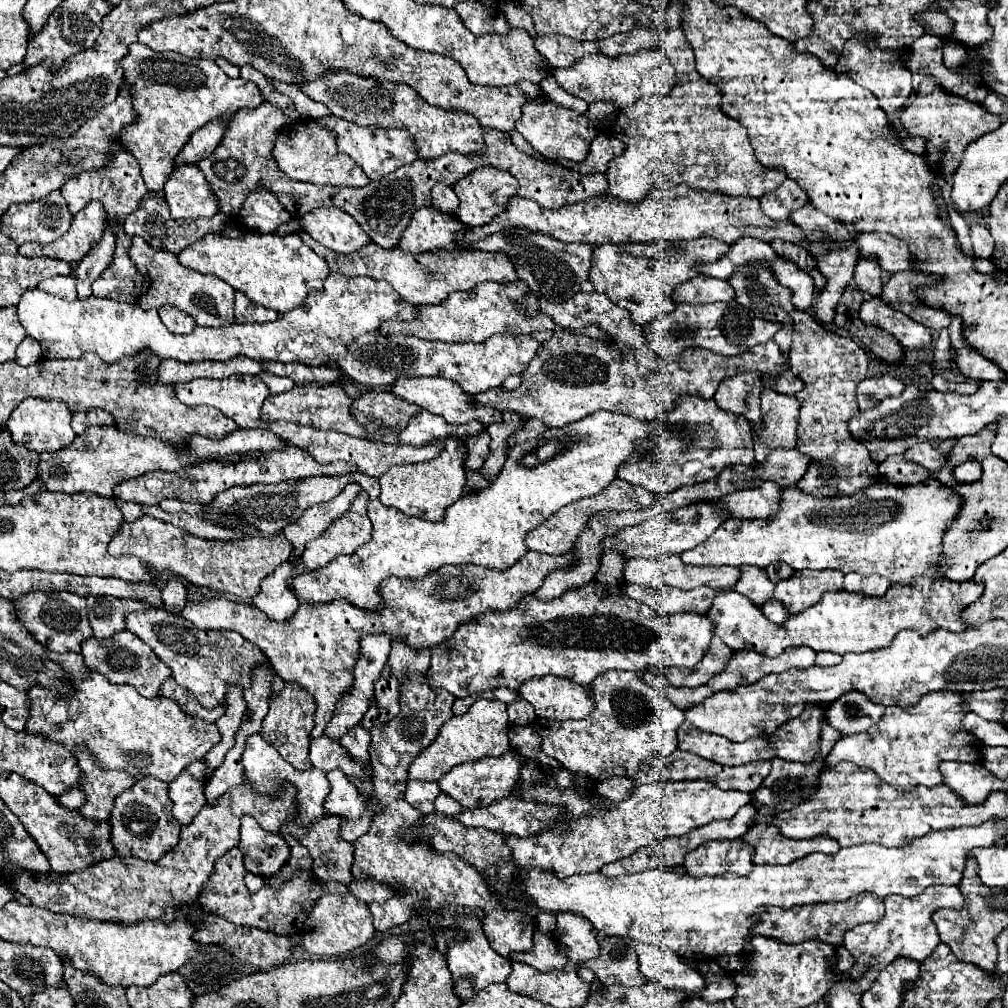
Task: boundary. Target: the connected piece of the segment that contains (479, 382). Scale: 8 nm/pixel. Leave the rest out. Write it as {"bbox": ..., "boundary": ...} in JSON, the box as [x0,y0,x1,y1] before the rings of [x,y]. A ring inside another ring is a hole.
{"bbox":[17,274,539,394],"boundary":[[[329,274],[323,290],[311,292],[301,306],[265,324],[235,324],[223,328],[195,328],[191,334],[171,334],[157,310],[141,310],[137,304],[125,304],[109,298],[87,298],[65,302],[39,288],[27,290],[17,304],[17,314],[27,334],[35,338],[43,352],[51,358],[79,358],[87,352],[99,354],[105,362],[121,356],[133,356],[149,350],[165,360],[199,362],[199,360],[231,360],[247,356],[257,362],[301,362],[305,366],[337,366],[355,382],[371,388],[389,388],[395,378],[443,376],[459,382],[469,394],[481,394],[501,386],[511,374],[525,372],[535,356],[539,342],[531,336],[497,334],[483,344],[447,344],[413,336],[383,336],[379,326],[383,320],[417,318],[417,306],[405,302],[385,280],[349,278]]]}

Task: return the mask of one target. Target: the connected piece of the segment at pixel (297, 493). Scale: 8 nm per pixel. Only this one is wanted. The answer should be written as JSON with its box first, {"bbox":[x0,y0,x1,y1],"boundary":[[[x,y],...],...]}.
{"bbox":[159,472,379,536],"boundary":[[[351,472],[345,476],[309,476],[303,478],[301,482],[279,482],[279,484],[255,484],[255,486],[233,486],[221,494],[217,494],[215,502],[209,508],[203,508],[199,504],[189,504],[189,502],[181,502],[181,500],[161,500],[159,506],[165,512],[171,514],[179,514],[179,512],[189,512],[189,514],[201,514],[203,510],[209,512],[213,518],[221,516],[221,514],[239,514],[245,522],[253,524],[261,534],[265,536],[273,536],[279,530],[283,530],[287,524],[297,522],[301,518],[301,514],[315,504],[321,502],[329,502],[333,500],[347,484],[359,484],[371,498],[379,496],[379,482],[375,478],[363,476],[359,472]]]}

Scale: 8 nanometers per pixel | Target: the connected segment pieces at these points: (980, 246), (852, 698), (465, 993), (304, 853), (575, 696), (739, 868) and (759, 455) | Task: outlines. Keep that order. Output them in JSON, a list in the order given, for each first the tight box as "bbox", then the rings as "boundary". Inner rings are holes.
[{"bbox":[971,224,993,258],"boundary":[[[979,224],[971,226],[971,242],[973,242],[973,254],[977,258],[991,258],[993,256],[993,238],[991,232]]]},{"bbox":[827,692,883,736],"boundary":[[[849,692],[837,698],[827,712],[829,724],[843,736],[865,732],[875,726],[883,716],[883,706],[871,702],[861,692]]]},{"bbox":[455,980,475,1002],"boundary":[[[463,980],[463,982],[455,982],[455,994],[463,1000],[463,1002],[467,1002],[467,1000],[471,1000],[473,996],[475,996],[475,992],[473,992],[473,984],[469,984],[469,980]]]},{"bbox":[265,832,313,888],"boundary":[[[277,832],[277,834],[287,842],[287,846],[289,846],[289,850],[291,850],[291,856],[289,856],[289,862],[285,862],[283,870],[279,870],[279,874],[273,874],[273,878],[265,878],[265,882],[267,882],[269,886],[273,886],[273,888],[283,886],[285,880],[291,880],[291,876],[293,876],[297,870],[309,872],[311,866],[313,866],[313,858],[311,858],[309,850],[307,850],[297,838],[293,838],[291,834],[281,834],[281,832]]]},{"bbox":[519,676,593,720],"boundary":[[[545,676],[545,678],[531,678],[519,686],[519,694],[535,708],[539,718],[547,720],[581,720],[593,712],[593,698],[589,686],[579,686],[565,678]]]},{"bbox":[685,840,753,876],"boundary":[[[721,840],[705,842],[699,848],[685,854],[685,870],[689,876],[719,876],[725,872],[735,872],[745,876],[753,870],[751,862],[753,846],[743,840]]]},{"bbox":[755,390,801,462],"boundary":[[[773,390],[761,392],[761,418],[763,418],[763,436],[755,442],[755,458],[757,462],[763,462],[771,450],[775,448],[795,448],[797,446],[797,414],[799,414],[801,402],[797,402],[795,396],[777,394]]]}]

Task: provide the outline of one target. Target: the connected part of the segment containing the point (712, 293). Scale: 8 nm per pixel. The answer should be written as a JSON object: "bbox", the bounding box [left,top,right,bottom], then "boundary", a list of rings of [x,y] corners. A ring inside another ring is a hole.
{"bbox":[673,274,735,304],"boundary":[[[697,274],[689,282],[683,282],[673,290],[675,304],[699,304],[699,302],[729,302],[735,298],[735,290],[727,280]]]}

